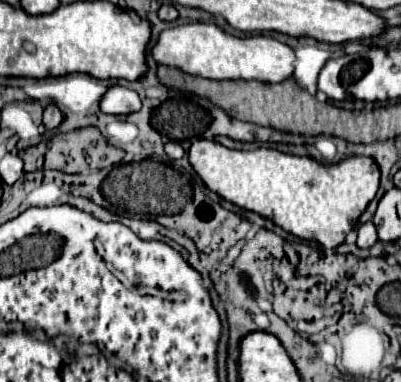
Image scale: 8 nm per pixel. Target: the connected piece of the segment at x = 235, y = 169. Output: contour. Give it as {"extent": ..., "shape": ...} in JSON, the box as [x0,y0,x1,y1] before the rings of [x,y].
{"extent":[190,139,380,249],"shape":[[[208,139],[192,143],[190,165],[204,185],[222,199],[270,219],[300,239],[318,241],[330,249],[344,243],[380,185],[380,169],[368,157],[348,157],[336,165],[320,165],[310,157],[286,155],[266,147],[234,151]]]}

